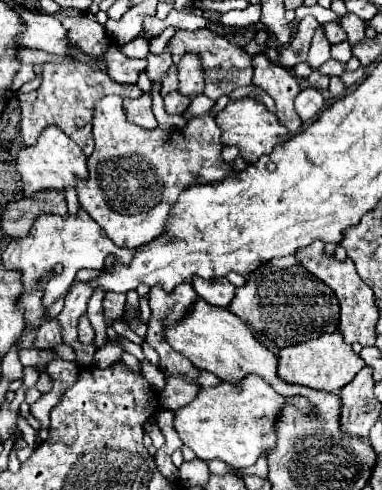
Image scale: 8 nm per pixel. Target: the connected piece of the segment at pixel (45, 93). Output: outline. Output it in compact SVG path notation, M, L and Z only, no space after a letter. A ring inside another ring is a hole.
M78 59L66 65L58 63L44 63L42 65L42 83L36 91L18 95L20 103L20 135L24 139L24 145L32 145L36 137L40 135L40 129L48 125L60 127L78 147L82 147L82 153L88 157L94 151L94 141L92 141L92 113L94 113L94 103L104 97L116 93L122 99L138 99L142 91L138 85L120 85L116 83L106 71L104 65L84 65Z

